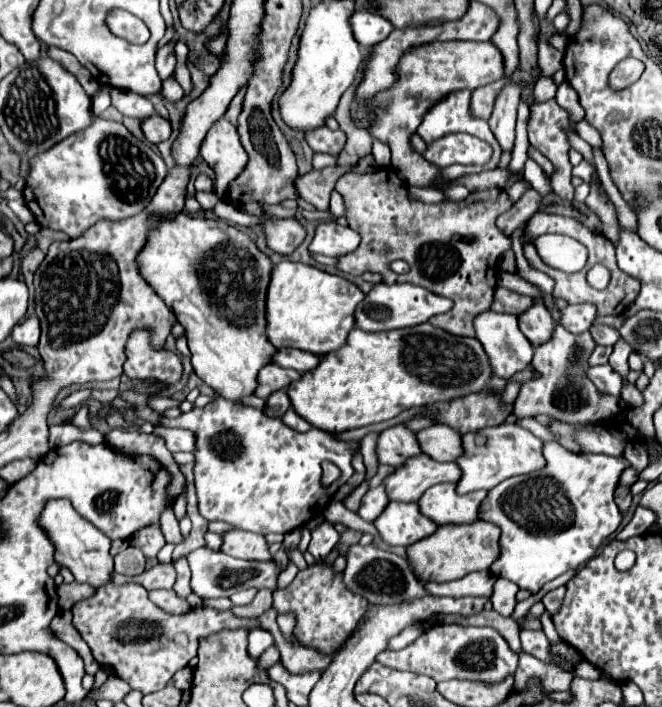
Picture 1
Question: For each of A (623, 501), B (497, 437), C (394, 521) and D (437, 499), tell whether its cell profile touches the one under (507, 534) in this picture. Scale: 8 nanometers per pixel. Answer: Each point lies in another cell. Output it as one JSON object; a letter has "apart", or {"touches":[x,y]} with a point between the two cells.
{"A":{"touches":[615,501]},"B":{"touches":[526,473]},"C":"apart","D":{"touches":[481,504]}}

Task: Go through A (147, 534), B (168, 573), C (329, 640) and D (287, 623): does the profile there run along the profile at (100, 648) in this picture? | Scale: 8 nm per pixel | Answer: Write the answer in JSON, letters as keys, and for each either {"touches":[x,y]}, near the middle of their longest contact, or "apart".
{"A":"apart","B":{"touches":[130,580]},"C":{"touches":[311,647]},"D":{"touches":[281,630]}}

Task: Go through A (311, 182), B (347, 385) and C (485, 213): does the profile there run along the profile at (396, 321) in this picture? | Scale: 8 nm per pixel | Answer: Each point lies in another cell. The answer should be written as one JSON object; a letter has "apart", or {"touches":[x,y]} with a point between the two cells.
{"A":"apart","B":{"touches":[390,329]},"C":{"touches":[426,289]}}

